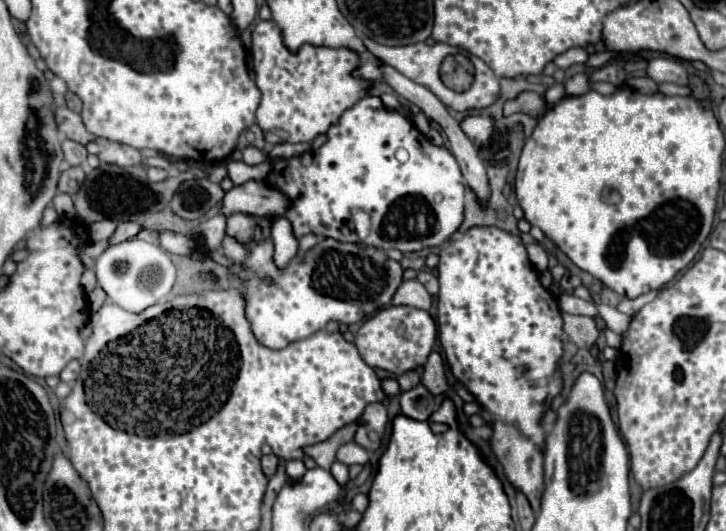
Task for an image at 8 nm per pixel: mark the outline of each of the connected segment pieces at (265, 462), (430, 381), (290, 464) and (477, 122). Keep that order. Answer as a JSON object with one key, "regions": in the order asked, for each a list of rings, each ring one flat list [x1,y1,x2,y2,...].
{"regions":[[[265,455,265,457,261,457,261,467,267,477,273,477,275,469,279,469,279,459,275,455]],[[431,353,425,367,423,367,421,383,431,391,431,395,441,395,447,391,447,381,445,381,445,369,443,369,443,359,439,353]],[[287,461,285,473,287,473,287,479,289,479,289,481,293,481,293,483,301,481,301,477,303,477,303,473,305,473,303,461]],[[467,117,461,127,475,141,475,145,487,145,493,133,493,123,489,117]]]}

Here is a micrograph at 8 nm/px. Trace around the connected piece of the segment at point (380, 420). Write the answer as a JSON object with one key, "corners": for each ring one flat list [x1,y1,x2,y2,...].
{"corners":[[371,403,365,407,355,433,355,443,367,451,375,451,381,447,381,439,387,425,387,409,381,403]]}

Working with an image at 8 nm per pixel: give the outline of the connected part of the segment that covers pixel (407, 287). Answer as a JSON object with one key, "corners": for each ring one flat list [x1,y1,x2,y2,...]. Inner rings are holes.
{"corners":[[417,279,403,281,397,293,393,295,393,305,409,305,409,307,427,311,431,303,433,303,433,297,427,293,427,289]]}

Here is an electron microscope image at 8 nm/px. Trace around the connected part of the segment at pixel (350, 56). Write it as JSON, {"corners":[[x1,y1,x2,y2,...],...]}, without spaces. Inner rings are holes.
{"corners":[[269,19,269,21,259,21,253,27,251,33,251,55,253,55,253,64,255,72,255,82,261,89,261,103,259,103,259,127,265,133,265,141,269,145,277,143,299,143,299,141,313,141,317,135,327,133,339,117,351,109,359,99,369,95,371,81,355,77,353,71,359,67,359,55,353,49,341,47,315,47,315,45,301,45,297,51,291,51,283,43,283,31,279,25]]}

